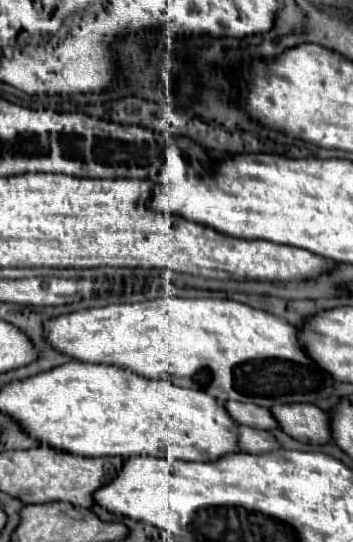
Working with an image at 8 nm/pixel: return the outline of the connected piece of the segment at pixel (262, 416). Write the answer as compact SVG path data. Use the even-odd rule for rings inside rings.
M227 400L227 402L223 402L223 406L237 424L245 424L245 426L259 428L259 430L277 428L275 418L271 416L271 412L267 408L259 408L257 404L239 404L235 400Z

